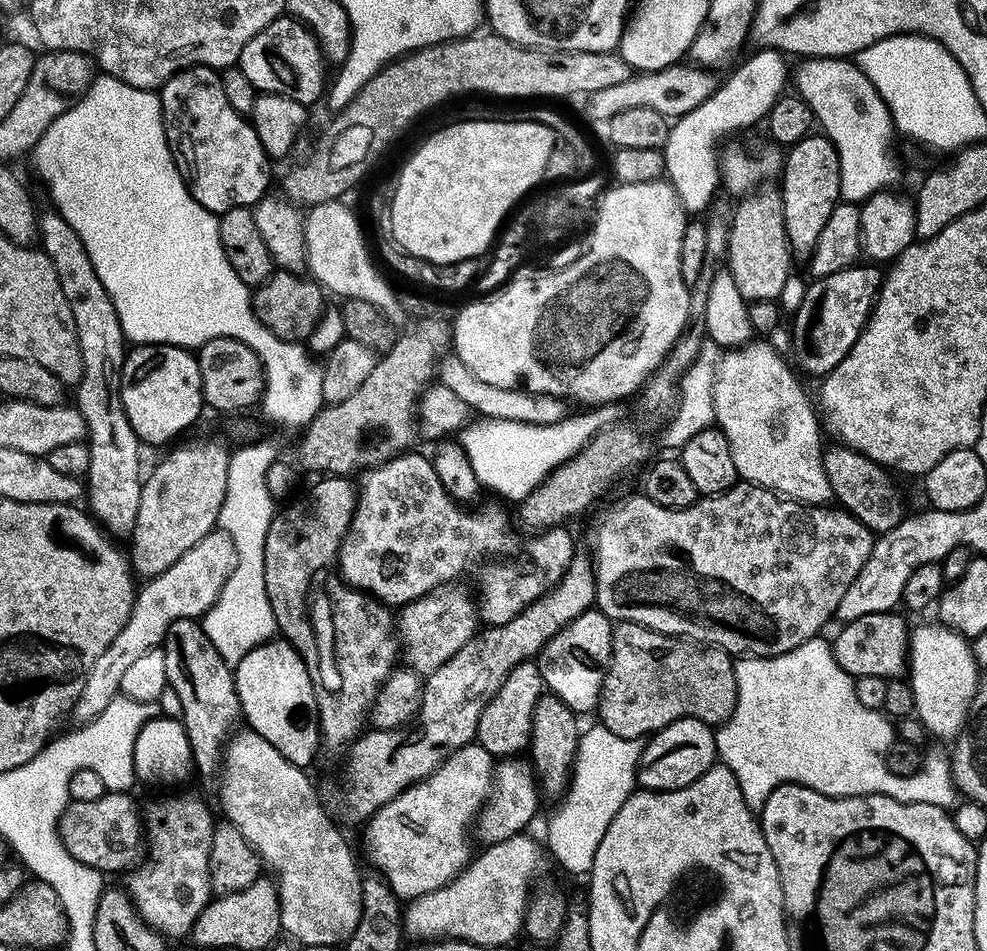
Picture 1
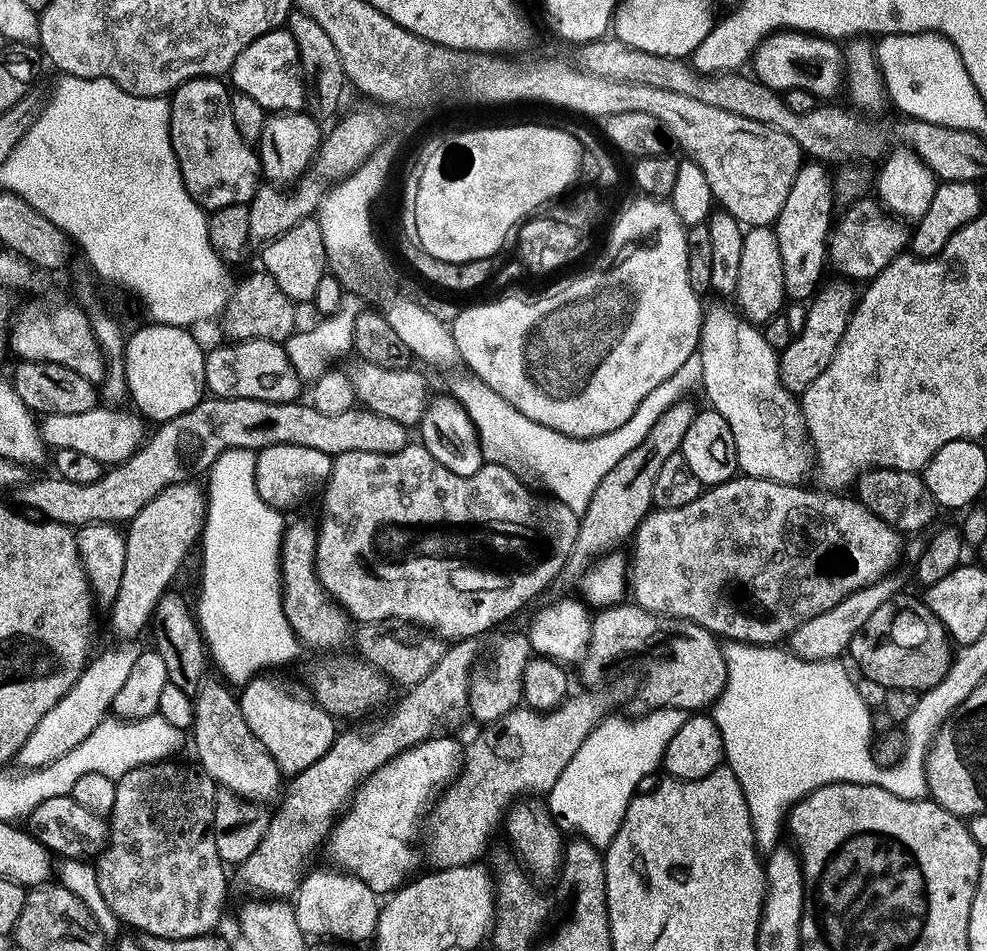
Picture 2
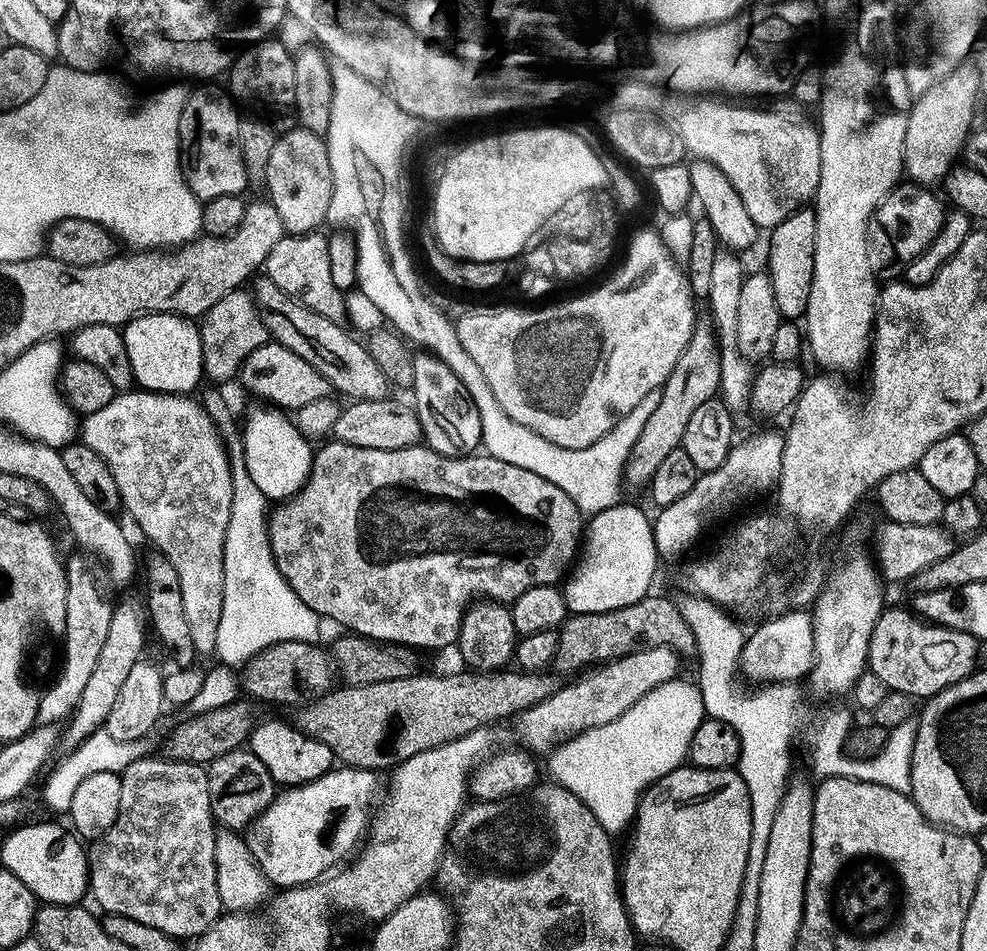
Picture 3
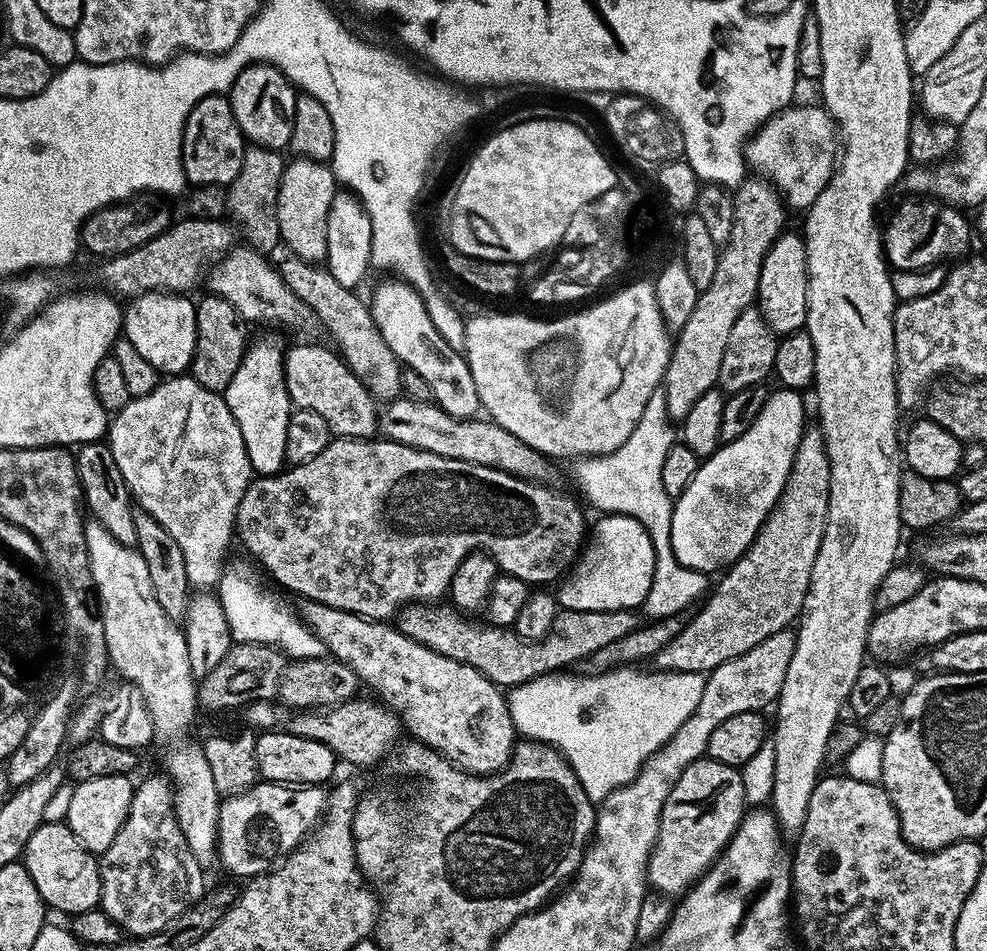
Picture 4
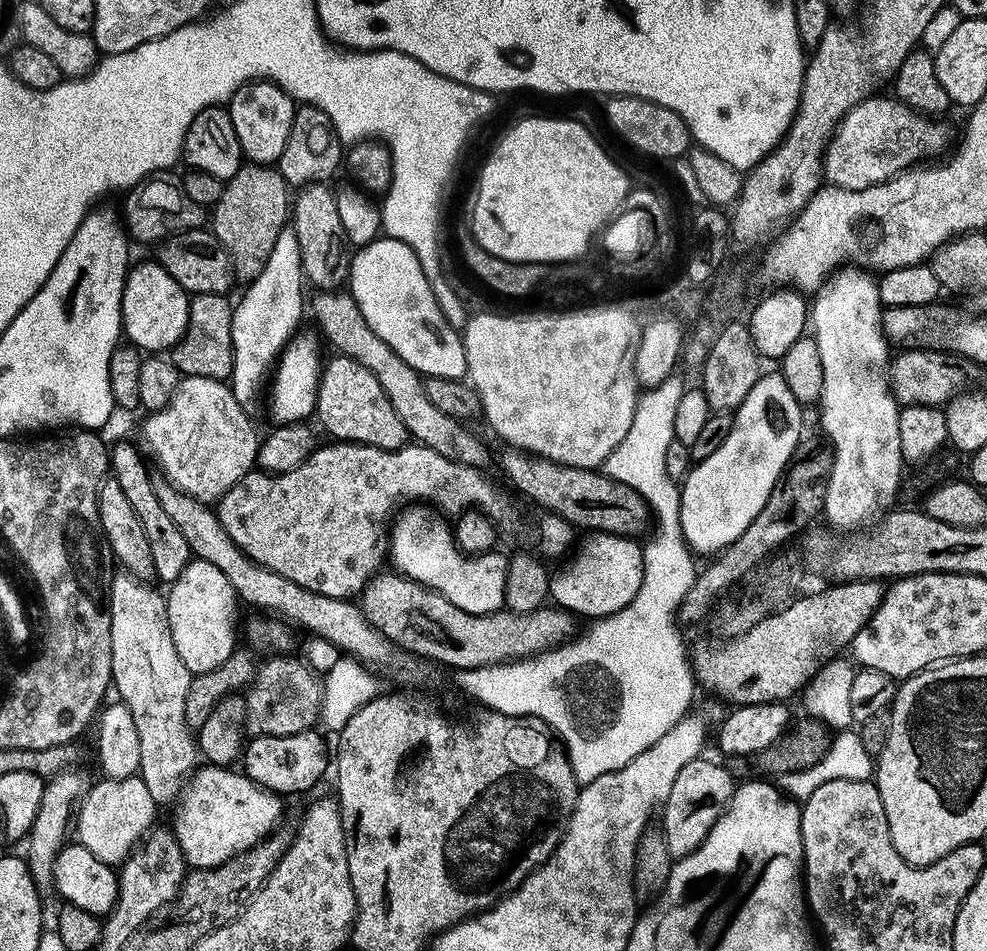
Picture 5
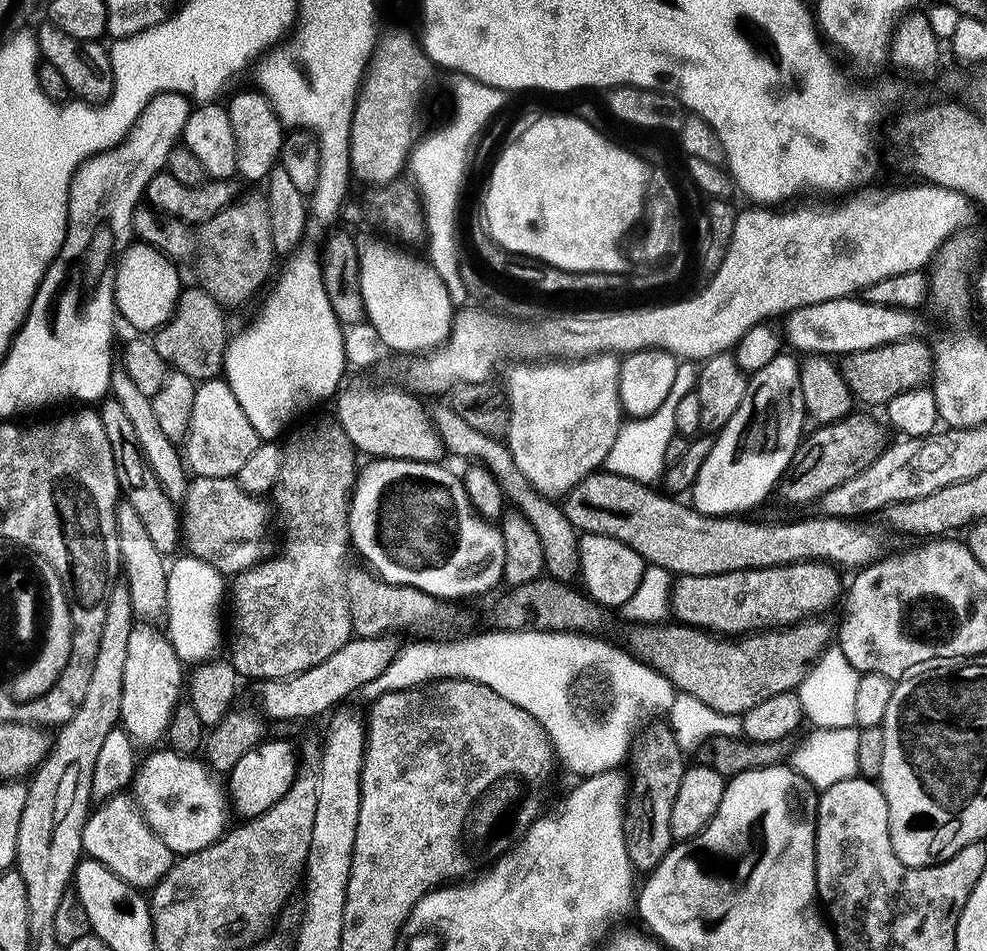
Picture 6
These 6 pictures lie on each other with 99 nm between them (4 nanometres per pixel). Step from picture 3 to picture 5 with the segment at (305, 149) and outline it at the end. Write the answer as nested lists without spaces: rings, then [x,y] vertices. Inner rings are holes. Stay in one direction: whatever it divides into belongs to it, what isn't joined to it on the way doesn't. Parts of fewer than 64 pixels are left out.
[[[327,183],[310,184],[295,193],[290,204],[293,221],[300,220],[296,228],[298,246],[302,250],[304,278],[313,289],[330,292],[340,290],[350,280],[350,244],[345,239],[342,221],[335,202],[336,193]],[[349,250],[349,252],[348,252]]]

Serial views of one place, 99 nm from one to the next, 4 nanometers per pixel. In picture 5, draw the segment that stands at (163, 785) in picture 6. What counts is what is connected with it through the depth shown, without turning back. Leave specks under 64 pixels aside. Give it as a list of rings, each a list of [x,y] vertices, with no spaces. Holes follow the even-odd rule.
[[[209,763],[197,767],[175,805],[174,831],[185,861],[193,869],[216,868],[237,852],[250,850],[277,831],[276,823],[284,812],[280,800],[283,799],[277,793],[261,788],[243,771]]]

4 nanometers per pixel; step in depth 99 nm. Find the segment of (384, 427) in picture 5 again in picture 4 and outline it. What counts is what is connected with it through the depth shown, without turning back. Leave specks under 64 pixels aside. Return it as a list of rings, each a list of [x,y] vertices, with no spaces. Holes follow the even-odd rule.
[[[296,344],[284,357],[284,381],[296,408],[309,408],[326,418],[328,428],[340,438],[372,438],[378,432],[378,404],[366,386],[331,347]]]

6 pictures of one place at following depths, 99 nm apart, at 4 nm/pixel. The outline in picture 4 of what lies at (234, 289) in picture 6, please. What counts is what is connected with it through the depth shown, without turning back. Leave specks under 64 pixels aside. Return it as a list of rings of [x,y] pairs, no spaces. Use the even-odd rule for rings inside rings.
[[[247,145],[243,152],[242,170],[238,178],[227,187],[228,210],[244,224],[247,240],[253,247],[265,254],[272,254],[279,242],[282,242],[280,223],[276,216],[277,200],[280,194],[281,177],[284,174],[285,161],[275,149],[260,145]]]

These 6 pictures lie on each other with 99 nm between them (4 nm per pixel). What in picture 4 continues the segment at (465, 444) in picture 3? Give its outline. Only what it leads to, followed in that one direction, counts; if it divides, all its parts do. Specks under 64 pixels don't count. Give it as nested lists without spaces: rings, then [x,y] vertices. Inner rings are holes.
[[[400,278],[390,279],[378,285],[370,299],[372,316],[382,338],[386,338],[386,346],[394,350],[405,369],[416,372],[429,383],[432,400],[440,405],[443,412],[449,412],[457,418],[475,417],[481,411],[480,399],[467,359],[453,345],[440,339],[417,289]]]

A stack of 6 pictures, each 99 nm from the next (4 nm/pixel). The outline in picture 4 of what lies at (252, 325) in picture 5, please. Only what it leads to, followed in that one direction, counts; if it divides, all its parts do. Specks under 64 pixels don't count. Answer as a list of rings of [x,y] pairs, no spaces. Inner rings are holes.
[[[253,343],[238,366],[238,374],[222,393],[238,430],[242,430],[242,442],[246,442],[246,454],[252,463],[253,473],[273,477],[285,467],[286,430],[294,411],[288,387],[284,381],[285,349],[276,344]]]

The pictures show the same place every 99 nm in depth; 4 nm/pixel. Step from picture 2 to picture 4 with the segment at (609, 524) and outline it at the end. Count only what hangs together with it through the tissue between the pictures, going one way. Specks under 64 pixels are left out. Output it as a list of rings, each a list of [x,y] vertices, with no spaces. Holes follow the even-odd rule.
[[[745,178],[735,189],[734,197],[732,237],[721,251],[714,282],[710,282],[705,292],[699,293],[697,305],[691,311],[690,318],[682,330],[675,333],[668,357],[668,368],[664,371],[662,391],[666,398],[668,415],[676,422],[684,421],[690,406],[694,406],[694,402],[698,402],[702,394],[717,387],[722,353],[726,351],[730,329],[734,327],[734,322],[738,322],[738,314],[753,307],[764,260],[786,228],[785,201],[781,193],[776,193],[766,181]]]

